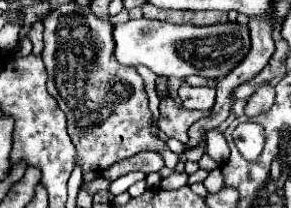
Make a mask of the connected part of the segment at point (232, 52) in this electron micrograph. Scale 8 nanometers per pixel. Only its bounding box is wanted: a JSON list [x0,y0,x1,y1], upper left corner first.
[114,20,250,78]

